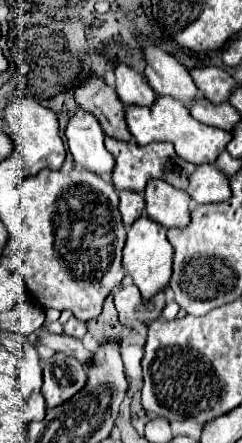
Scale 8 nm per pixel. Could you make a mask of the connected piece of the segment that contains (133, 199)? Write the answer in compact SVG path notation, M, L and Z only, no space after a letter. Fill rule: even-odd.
M118 191L120 195L120 213L124 219L124 225L130 227L144 209L144 195L142 193L132 193L132 191Z

